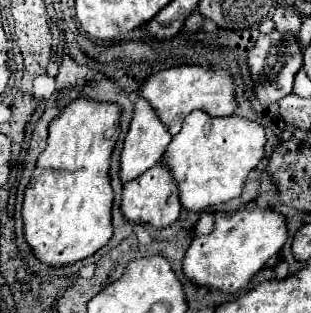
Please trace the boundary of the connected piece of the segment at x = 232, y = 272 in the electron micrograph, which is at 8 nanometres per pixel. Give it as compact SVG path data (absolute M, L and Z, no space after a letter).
M237 210L233 216L215 216L213 230L207 236L195 236L183 258L183 274L197 286L235 294L275 256L287 240L285 218L273 210Z

